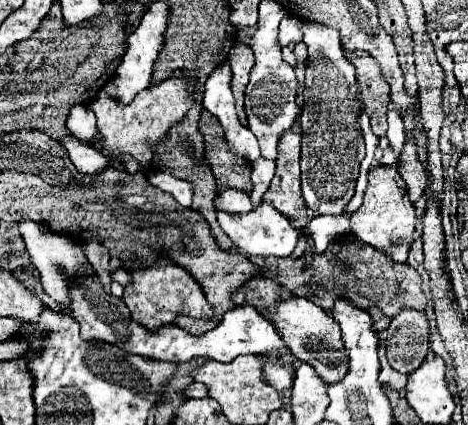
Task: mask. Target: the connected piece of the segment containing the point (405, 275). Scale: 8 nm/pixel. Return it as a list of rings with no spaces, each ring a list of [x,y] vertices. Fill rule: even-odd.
[[[301,235],[295,251],[289,257],[281,257],[277,261],[279,263],[277,281],[291,295],[311,299],[315,305],[319,305],[321,309],[327,309],[327,311],[333,309],[333,301],[337,297],[347,297],[363,309],[379,307],[387,317],[395,317],[403,309],[415,309],[419,313],[425,313],[427,301],[421,291],[421,275],[407,263],[405,265],[393,263],[385,253],[375,251],[375,247],[369,247],[367,243],[361,243],[359,239],[353,239],[353,237],[345,237],[339,241],[333,241],[323,255],[315,253],[313,275],[311,275],[311,269],[305,271],[301,259],[299,259],[303,249],[305,249],[305,237]],[[333,257],[339,257],[349,267],[349,271],[345,273],[343,269],[339,269],[335,265]],[[311,277],[313,277],[313,285],[311,285]]]

